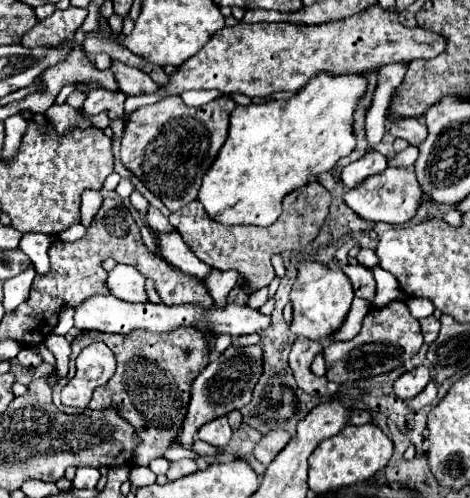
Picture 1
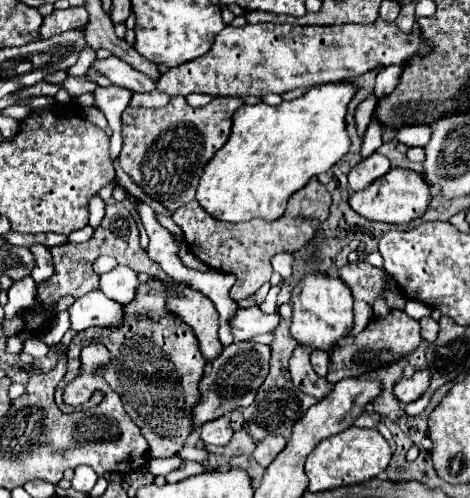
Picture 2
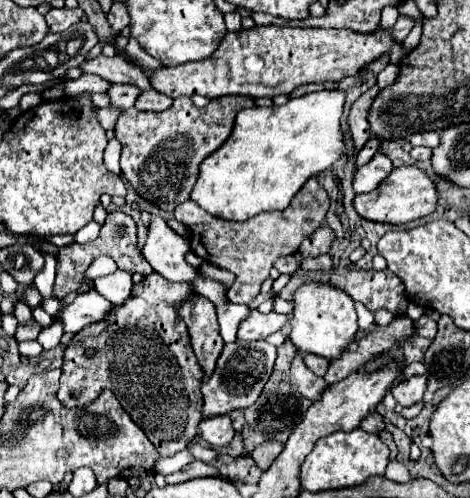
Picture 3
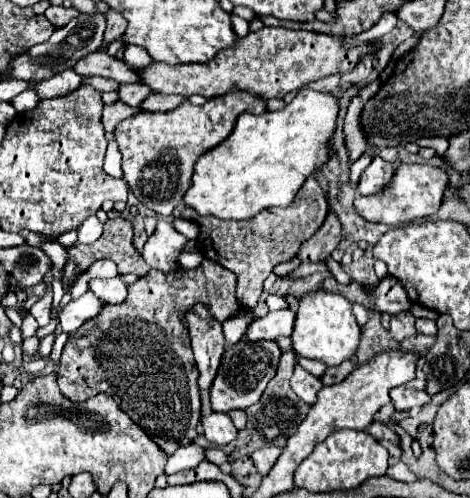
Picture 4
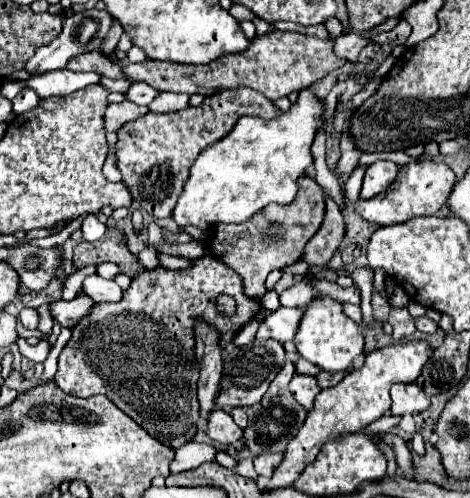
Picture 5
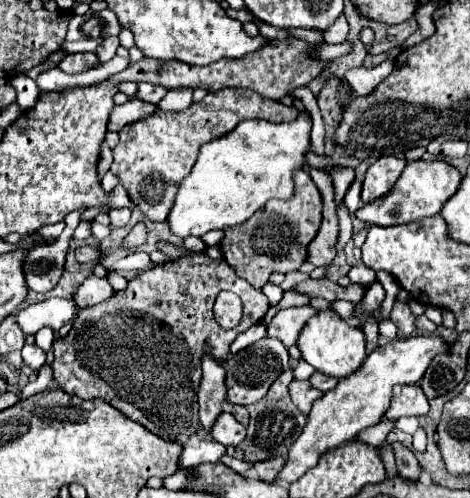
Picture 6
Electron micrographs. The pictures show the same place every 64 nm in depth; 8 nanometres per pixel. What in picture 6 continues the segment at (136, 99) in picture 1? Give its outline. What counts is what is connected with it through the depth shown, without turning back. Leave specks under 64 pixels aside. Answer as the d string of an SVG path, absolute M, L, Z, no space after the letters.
M172 88L164 100L158 102L158 108L160 110L166 110L166 112L180 112L180 110L186 110L190 104L192 104L192 88Z

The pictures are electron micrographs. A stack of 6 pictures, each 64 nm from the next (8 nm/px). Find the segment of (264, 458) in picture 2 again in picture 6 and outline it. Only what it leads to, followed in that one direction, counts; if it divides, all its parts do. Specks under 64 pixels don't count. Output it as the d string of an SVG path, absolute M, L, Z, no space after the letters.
M276 458L276 460L264 460L264 462L254 464L254 470L256 470L256 474L258 474L258 478L262 482L274 482L276 474L284 468L284 464L286 462L280 460L280 458Z

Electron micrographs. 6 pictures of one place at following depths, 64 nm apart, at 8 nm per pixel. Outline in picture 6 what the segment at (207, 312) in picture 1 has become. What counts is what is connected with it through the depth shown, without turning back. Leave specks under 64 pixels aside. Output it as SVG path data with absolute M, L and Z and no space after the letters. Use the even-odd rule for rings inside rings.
M48 298L44 302L22 308L16 314L16 322L24 334L36 334L42 328L52 328L58 332L70 318L74 318L76 306L68 298ZM312 306L278 310L268 326L268 336L278 338L286 348L292 348L292 346L296 346L298 336L304 330L304 324L316 314L318 314L318 310Z

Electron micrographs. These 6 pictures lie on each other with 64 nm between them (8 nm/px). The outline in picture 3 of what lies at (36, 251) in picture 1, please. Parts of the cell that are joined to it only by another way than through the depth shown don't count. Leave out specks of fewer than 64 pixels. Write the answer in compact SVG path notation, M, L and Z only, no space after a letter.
M46 256L46 266L40 270L40 276L36 276L34 286L38 288L42 300L52 298L52 290L54 290L54 274L56 274L56 258Z

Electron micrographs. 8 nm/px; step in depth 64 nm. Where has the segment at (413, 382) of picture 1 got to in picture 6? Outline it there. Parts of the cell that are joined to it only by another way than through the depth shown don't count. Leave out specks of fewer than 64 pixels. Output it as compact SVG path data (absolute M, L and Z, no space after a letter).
M418 384L412 386L396 386L390 408L386 410L388 420L398 420L402 416L424 416L428 414L428 400Z

